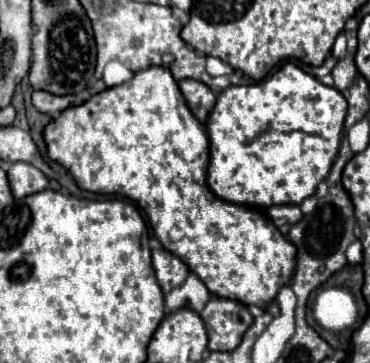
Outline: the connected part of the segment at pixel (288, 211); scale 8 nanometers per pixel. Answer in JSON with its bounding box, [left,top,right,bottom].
[267,205,303,227]

